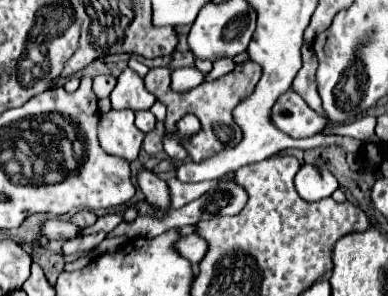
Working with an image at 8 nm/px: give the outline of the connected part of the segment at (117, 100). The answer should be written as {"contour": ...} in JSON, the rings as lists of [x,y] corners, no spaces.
{"contour":[[[130,67],[122,71],[118,77],[118,85],[114,87],[112,95],[112,109],[150,109],[156,103],[156,97],[144,87],[144,79],[138,77]]]}

